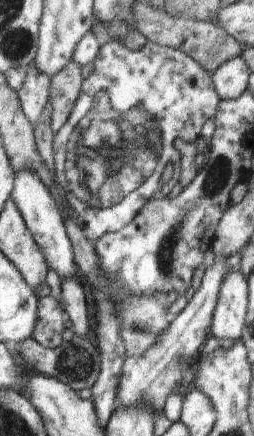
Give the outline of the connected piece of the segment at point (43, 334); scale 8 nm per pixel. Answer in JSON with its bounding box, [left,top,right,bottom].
[30,295,69,349]

